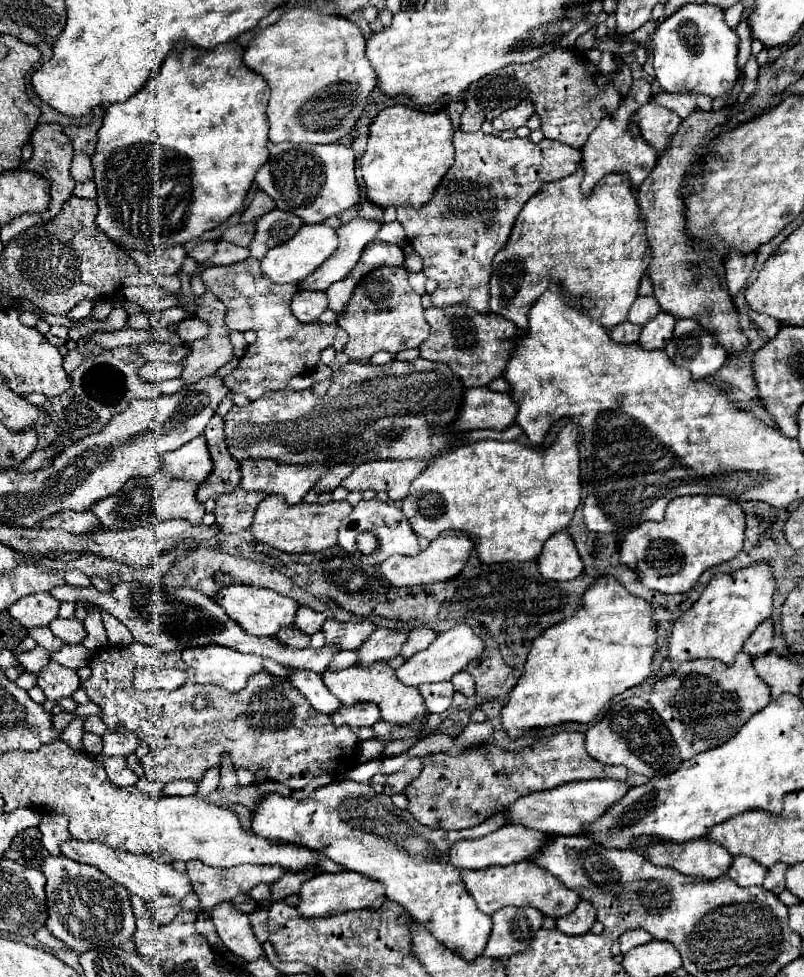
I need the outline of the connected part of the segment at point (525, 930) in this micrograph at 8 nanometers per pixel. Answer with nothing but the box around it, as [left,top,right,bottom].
[484,908,540,958]

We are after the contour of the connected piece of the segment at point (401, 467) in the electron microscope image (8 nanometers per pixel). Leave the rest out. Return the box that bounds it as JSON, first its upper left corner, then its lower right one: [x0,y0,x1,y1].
[342,458,428,500]

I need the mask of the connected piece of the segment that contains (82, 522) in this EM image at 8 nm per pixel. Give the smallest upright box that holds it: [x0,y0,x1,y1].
[42,510,98,534]

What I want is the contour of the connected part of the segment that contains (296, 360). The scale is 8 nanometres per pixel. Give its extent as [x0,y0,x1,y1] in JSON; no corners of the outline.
[202,258,338,400]

